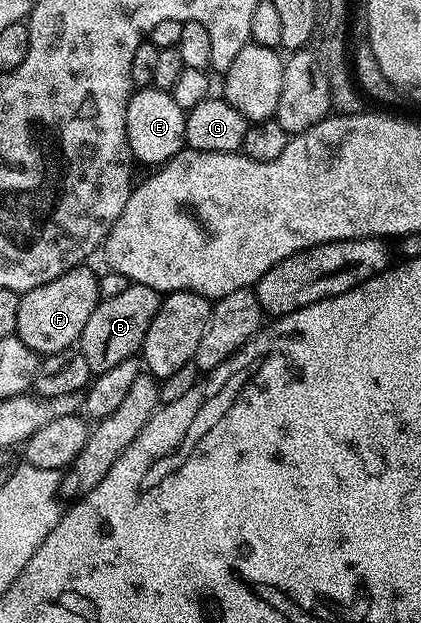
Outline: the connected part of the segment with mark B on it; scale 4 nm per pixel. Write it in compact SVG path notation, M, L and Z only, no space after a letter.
M130 283L127 291L98 301L95 311L91 311L91 319L87 319L87 327L83 327L79 342L90 374L111 371L111 367L123 363L123 359L140 354L147 327L151 327L151 319L155 319L155 311L159 311L161 298L162 294L156 293L151 287Z

